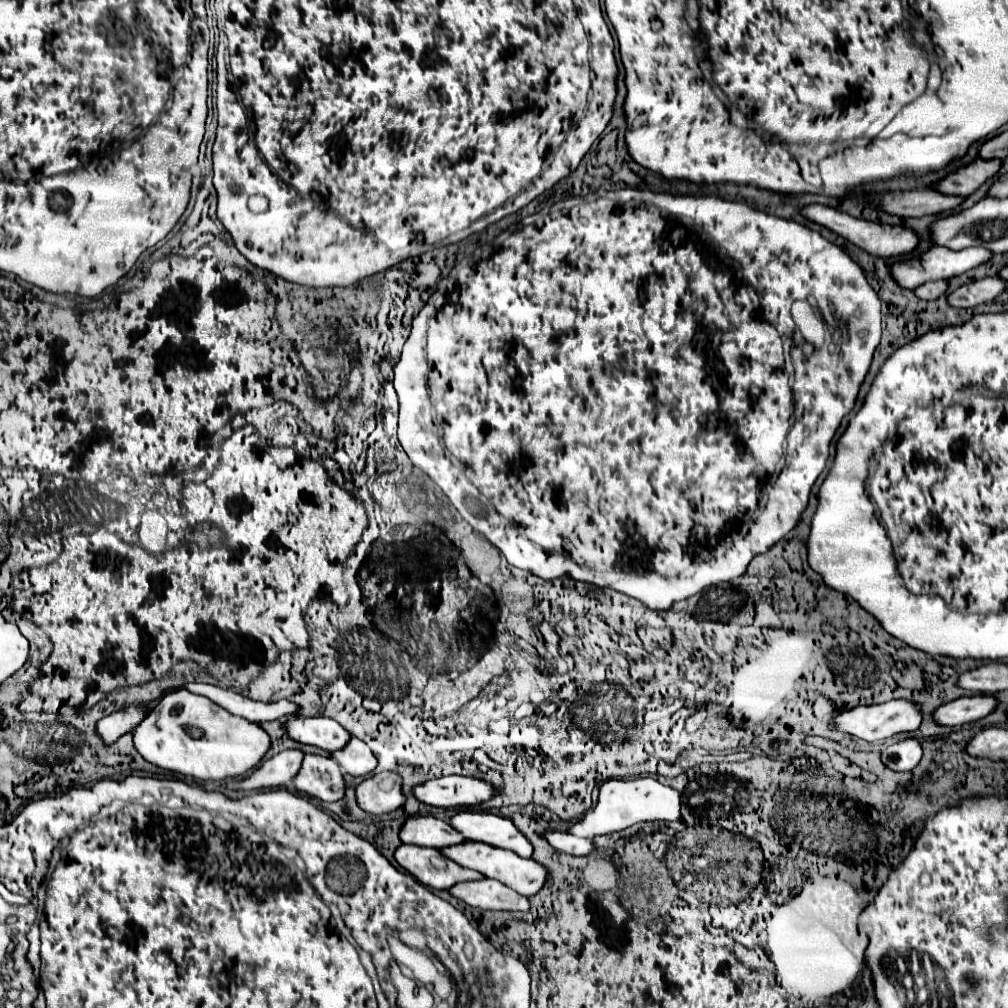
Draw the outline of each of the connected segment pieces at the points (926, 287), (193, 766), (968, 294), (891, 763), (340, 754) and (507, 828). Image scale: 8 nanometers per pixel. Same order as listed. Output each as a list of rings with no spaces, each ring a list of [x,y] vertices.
[[[937,280],[937,282],[925,282],[925,284],[917,286],[913,292],[921,300],[937,300],[941,294],[945,294],[945,290],[947,290],[947,282]]]
[[[177,690],[167,694],[161,706],[141,722],[133,732],[133,744],[147,762],[159,768],[199,780],[223,780],[241,776],[257,766],[269,750],[269,736],[259,724],[229,714],[209,698]]]
[[[997,276],[963,284],[951,294],[947,294],[947,304],[953,308],[975,308],[979,304],[985,304],[997,298],[1005,290],[1005,284],[1007,282]]]
[[[907,738],[901,742],[895,742],[891,746],[885,746],[881,752],[881,762],[895,772],[907,772],[913,770],[921,760],[921,742],[917,738]]]
[[[351,738],[341,750],[331,752],[331,758],[337,762],[343,774],[351,776],[369,776],[377,766],[377,758],[359,738]]]
[[[463,810],[451,816],[449,824],[459,834],[463,834],[469,842],[483,842],[495,848],[513,850],[521,858],[529,858],[533,854],[533,846],[513,826],[513,822],[503,816],[495,816],[489,812]]]

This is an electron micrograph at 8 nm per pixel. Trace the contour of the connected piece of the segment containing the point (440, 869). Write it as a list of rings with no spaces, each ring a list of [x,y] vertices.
[[[401,844],[395,850],[395,860],[417,882],[421,882],[423,886],[429,886],[433,890],[447,890],[449,886],[453,886],[457,882],[483,878],[475,870],[461,868],[461,866],[449,862],[437,848]]]

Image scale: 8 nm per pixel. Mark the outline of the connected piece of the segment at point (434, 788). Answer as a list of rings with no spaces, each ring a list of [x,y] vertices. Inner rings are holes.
[[[445,776],[437,780],[427,780],[413,786],[413,796],[429,806],[455,808],[455,806],[473,806],[493,798],[497,790],[477,778],[465,776]]]

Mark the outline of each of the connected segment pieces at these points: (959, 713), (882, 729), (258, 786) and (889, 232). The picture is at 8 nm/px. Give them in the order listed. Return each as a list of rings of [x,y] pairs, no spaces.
[[[963,696],[941,704],[933,712],[933,722],[939,726],[961,726],[985,718],[995,708],[993,696]]]
[[[891,700],[885,704],[873,704],[873,706],[857,706],[853,710],[841,712],[837,716],[833,716],[829,720],[829,728],[837,730],[837,732],[845,732],[851,734],[855,738],[861,738],[865,742],[879,742],[885,738],[891,738],[895,734],[903,734],[903,732],[913,732],[917,730],[921,724],[921,712],[919,708],[909,702],[909,700]]]
[[[283,750],[279,754],[275,754],[273,758],[265,760],[251,776],[235,782],[235,784],[227,784],[229,790],[271,790],[273,786],[277,788],[285,788],[287,782],[293,778],[293,774],[297,774],[299,766],[301,766],[301,758],[303,752],[299,750]]]
[[[809,204],[809,206],[801,208],[801,214],[807,220],[817,222],[817,224],[833,230],[835,234],[847,238],[849,242],[857,244],[859,248],[863,248],[863,250],[867,250],[869,254],[875,254],[875,256],[891,258],[891,256],[911,252],[917,246],[917,234],[913,230],[907,230],[907,228],[901,228],[901,226],[885,226],[885,224],[873,224],[873,222],[867,222],[867,220],[859,220],[859,218],[853,218],[853,216],[837,210],[837,208],[829,208],[829,206],[823,206],[823,204]]]

